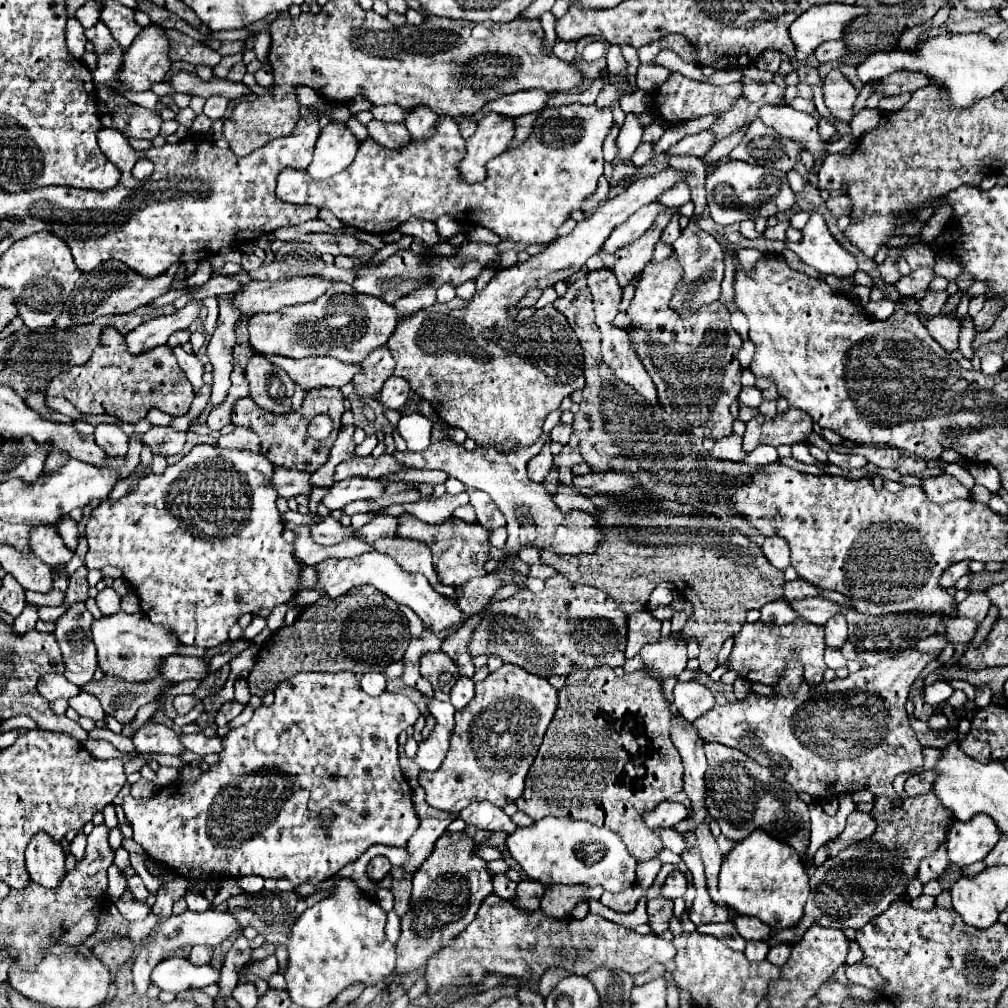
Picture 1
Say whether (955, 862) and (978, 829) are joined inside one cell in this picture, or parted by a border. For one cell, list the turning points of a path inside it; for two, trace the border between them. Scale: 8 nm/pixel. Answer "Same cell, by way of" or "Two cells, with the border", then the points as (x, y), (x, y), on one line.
Same cell, by way of (961, 844)

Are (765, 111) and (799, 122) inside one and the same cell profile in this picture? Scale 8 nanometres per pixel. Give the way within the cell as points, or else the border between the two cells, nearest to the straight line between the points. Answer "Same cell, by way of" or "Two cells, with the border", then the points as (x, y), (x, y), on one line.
Same cell, by way of (782, 116)

